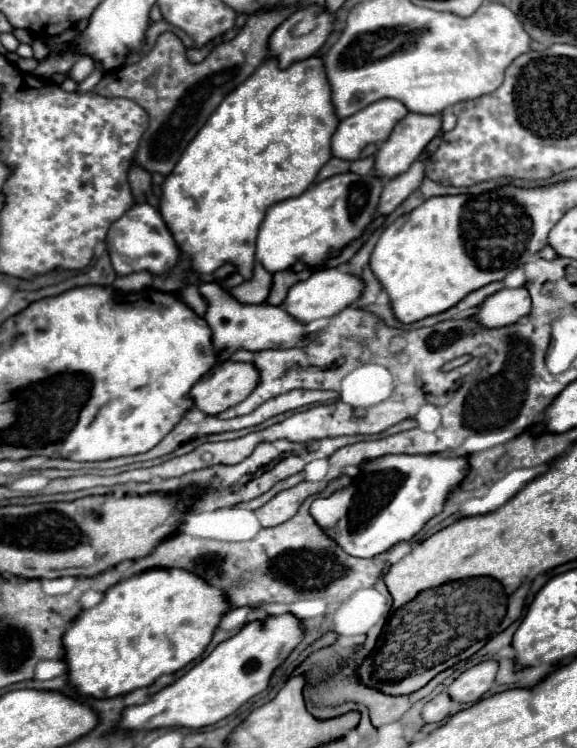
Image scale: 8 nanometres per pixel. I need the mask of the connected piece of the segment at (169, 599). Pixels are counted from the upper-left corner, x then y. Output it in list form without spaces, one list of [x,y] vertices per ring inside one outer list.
[[[149,569],[137,573],[105,591],[105,599],[93,607],[85,609],[75,617],[71,629],[63,635],[63,645],[67,649],[69,681],[79,689],[83,697],[117,697],[131,693],[139,687],[151,685],[157,677],[165,673],[175,673],[197,659],[211,643],[213,631],[217,629],[223,615],[231,609],[225,593],[215,589],[199,575],[187,569]]]

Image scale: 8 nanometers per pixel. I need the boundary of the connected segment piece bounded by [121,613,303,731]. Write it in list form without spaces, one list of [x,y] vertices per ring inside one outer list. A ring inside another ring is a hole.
[[[293,613],[271,615],[265,621],[247,623],[237,635],[219,643],[205,659],[193,665],[181,679],[155,693],[143,705],[131,705],[123,711],[121,725],[127,729],[187,727],[201,729],[235,713],[257,693],[265,691],[273,671],[303,641],[301,619]]]

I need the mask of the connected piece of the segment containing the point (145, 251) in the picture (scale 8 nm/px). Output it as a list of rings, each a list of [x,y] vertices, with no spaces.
[[[147,203],[133,205],[121,219],[111,225],[111,243],[107,233],[107,249],[111,249],[111,263],[117,275],[129,275],[133,271],[149,271],[153,275],[167,273],[179,259],[179,249],[171,237],[159,211]]]

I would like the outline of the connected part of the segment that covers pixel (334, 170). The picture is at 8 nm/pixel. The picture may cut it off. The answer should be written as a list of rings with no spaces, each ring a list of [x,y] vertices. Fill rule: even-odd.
[[[333,157],[333,159],[329,159],[329,161],[327,161],[327,165],[319,171],[317,181],[323,181],[323,179],[327,179],[327,177],[331,177],[331,175],[347,173],[347,171],[349,171],[349,167],[351,167],[351,163],[349,163],[349,161],[343,161],[343,159]]]

